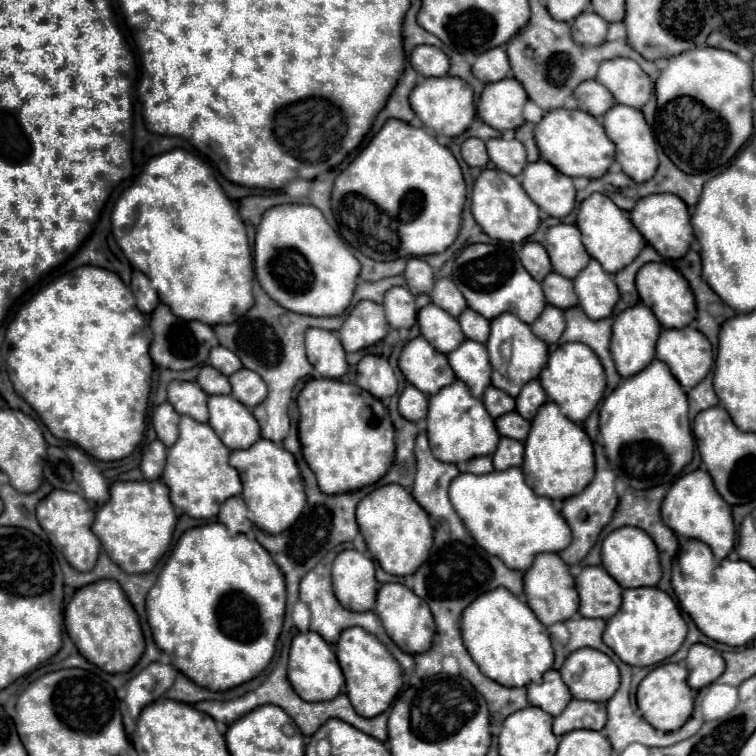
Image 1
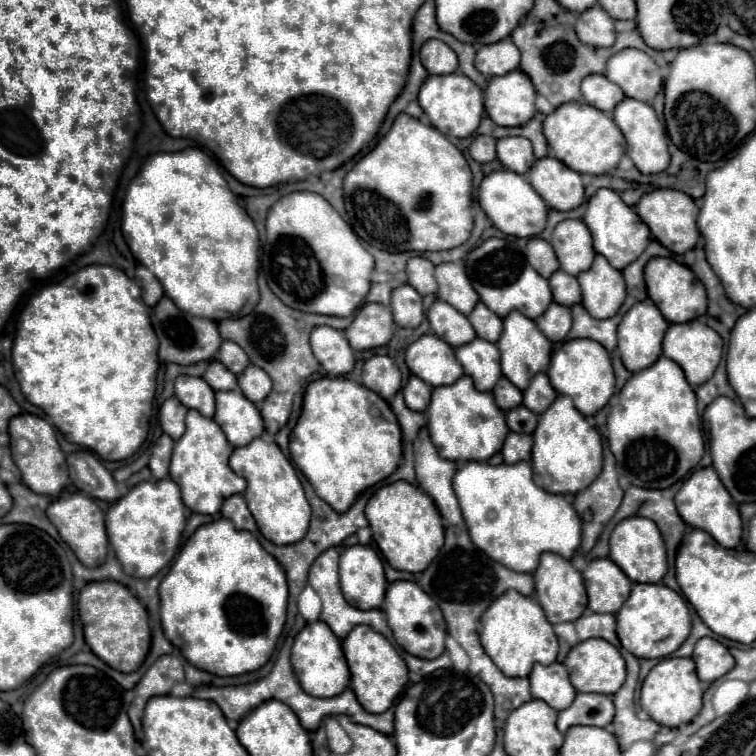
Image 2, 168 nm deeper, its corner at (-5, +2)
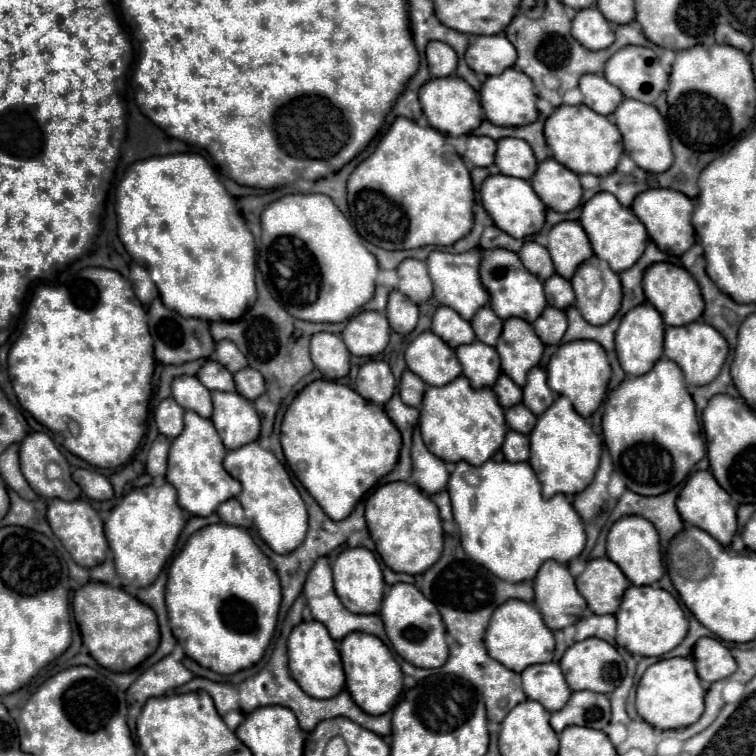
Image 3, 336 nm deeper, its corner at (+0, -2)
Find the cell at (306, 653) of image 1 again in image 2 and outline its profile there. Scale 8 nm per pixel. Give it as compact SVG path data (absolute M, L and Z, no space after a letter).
M321 620L307 624L297 634L291 650L291 664L301 688L305 688L309 696L337 696L337 692L343 692L349 686L349 668L339 638L333 636L331 628Z

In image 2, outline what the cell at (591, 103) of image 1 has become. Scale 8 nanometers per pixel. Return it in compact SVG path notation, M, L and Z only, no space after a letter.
M591 74L581 82L581 94L587 104L601 112L613 112L613 108L625 98L621 88L607 80L603 74Z

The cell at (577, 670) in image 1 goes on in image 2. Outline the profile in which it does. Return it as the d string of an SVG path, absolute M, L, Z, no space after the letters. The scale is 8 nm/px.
M589 638L585 642L579 642L575 648L571 648L571 652L565 658L565 668L577 692L615 694L625 682L625 660L621 658L615 646L611 646L607 640L601 638Z

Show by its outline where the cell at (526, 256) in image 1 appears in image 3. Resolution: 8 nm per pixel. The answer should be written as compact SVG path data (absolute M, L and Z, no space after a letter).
M526 240L522 250L520 250L520 260L524 260L524 266L534 274L538 276L540 282L544 282L548 276L554 274L554 264L552 264L552 258L548 254L548 250L534 242L534 240Z

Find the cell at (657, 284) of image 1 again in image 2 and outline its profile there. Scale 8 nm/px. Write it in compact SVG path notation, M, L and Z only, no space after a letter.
M671 258L649 260L649 264L645 266L645 284L647 284L649 298L653 300L653 304L657 304L661 314L671 324L695 320L699 316L703 316L707 310L707 296L705 296L703 284L693 276L693 272L687 266L671 260Z

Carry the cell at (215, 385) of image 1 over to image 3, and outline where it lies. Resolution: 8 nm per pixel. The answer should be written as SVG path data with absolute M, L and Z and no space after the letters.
M206 360L200 372L196 374L198 380L208 388L208 390L222 390L222 392L234 392L234 378L232 372L228 372L220 362L216 360Z

